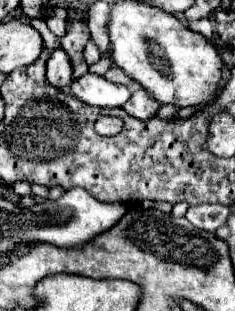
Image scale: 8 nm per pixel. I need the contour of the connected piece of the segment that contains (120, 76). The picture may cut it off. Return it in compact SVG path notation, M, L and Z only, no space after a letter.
M112 66L112 70L106 72L106 76L108 76L108 80L112 80L112 82L124 84L124 86L134 86L134 80L132 80L122 68L118 68L118 66Z

